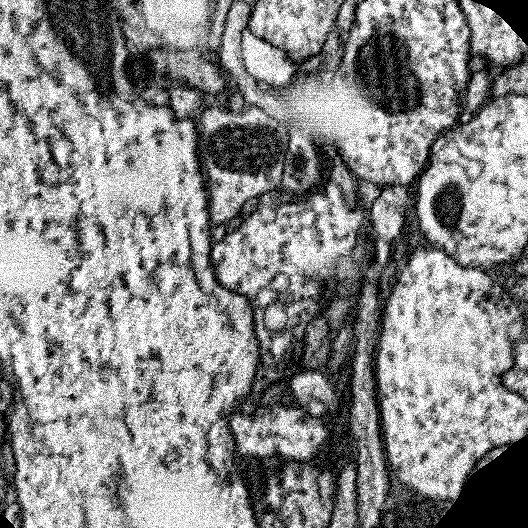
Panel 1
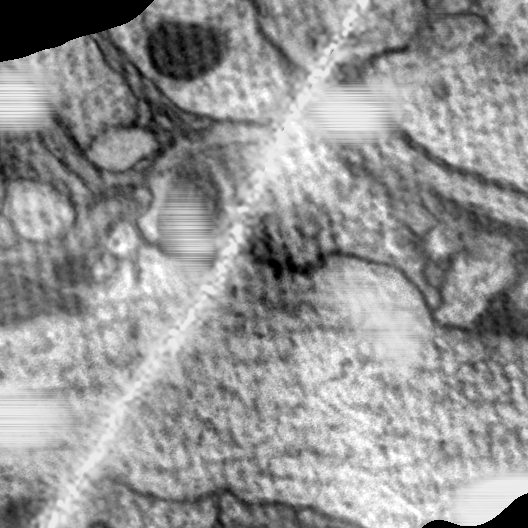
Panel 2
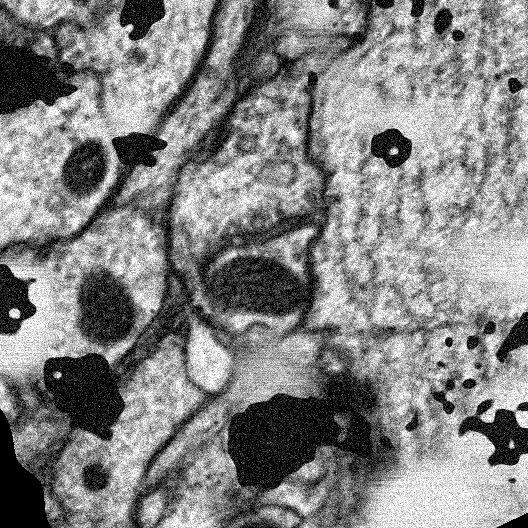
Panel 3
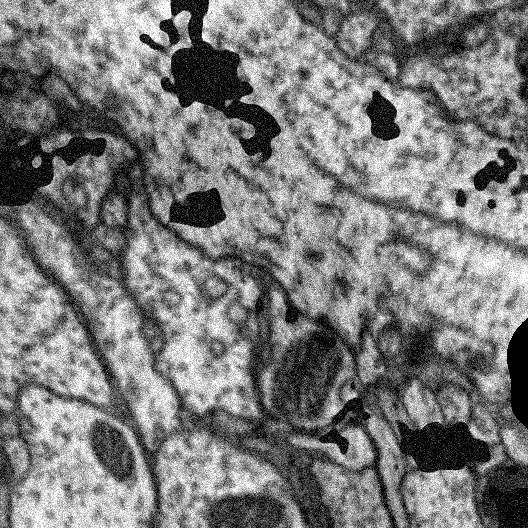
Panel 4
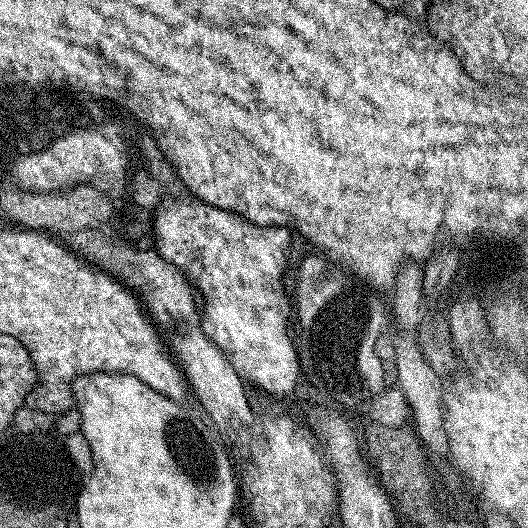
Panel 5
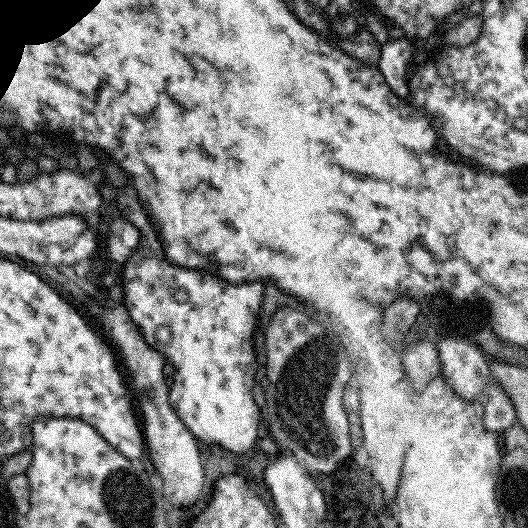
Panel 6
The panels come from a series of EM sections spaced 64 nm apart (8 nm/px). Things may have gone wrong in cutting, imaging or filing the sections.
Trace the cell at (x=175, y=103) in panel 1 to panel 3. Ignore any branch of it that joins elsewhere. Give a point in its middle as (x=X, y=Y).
(x=301, y=349)

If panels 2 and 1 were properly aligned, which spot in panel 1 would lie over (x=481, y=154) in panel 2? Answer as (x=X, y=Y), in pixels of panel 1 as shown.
(x=401, y=383)

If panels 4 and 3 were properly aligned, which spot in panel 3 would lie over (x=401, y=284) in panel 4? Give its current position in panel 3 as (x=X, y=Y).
(x=393, y=348)

